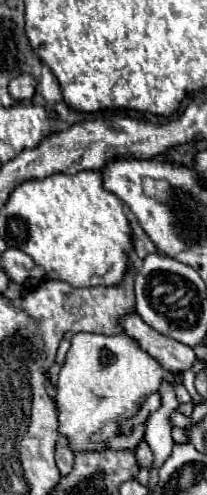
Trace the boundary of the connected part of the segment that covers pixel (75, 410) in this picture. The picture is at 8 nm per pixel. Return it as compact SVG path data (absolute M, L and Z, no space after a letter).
M74 334L66 362L60 368L56 382L54 404L58 408L58 432L68 440L72 452L106 450L108 438L120 436L120 424L136 416L150 394L160 388L160 382L182 382L164 370L148 352L138 348L124 334Z

